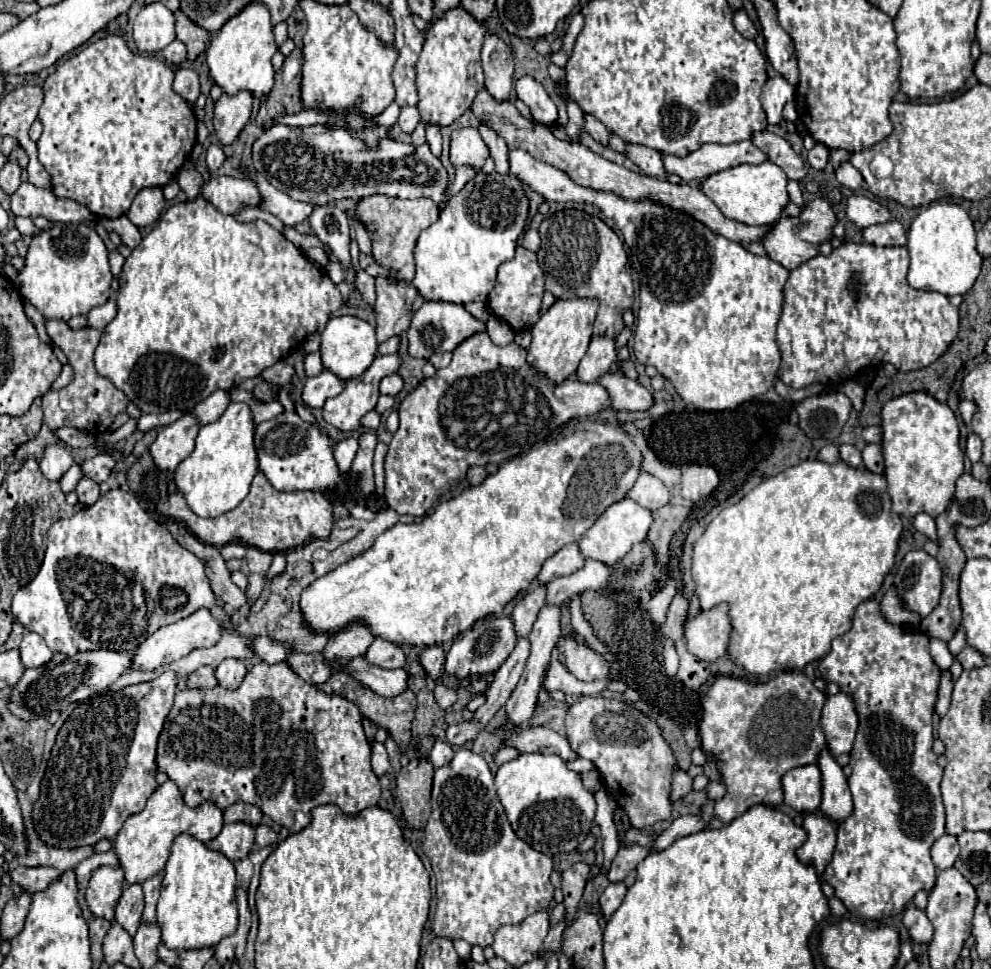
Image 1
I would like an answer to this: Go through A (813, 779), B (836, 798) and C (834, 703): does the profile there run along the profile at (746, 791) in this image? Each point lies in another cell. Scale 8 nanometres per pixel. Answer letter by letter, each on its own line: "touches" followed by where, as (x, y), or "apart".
A: touches (790, 770)
B: touches (820, 754)
C: touches (819, 723)

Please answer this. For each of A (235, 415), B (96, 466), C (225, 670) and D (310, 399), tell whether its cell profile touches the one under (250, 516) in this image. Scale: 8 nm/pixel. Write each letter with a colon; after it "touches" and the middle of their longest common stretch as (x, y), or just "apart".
A: touches (218, 514)
B: apart
C: apart
D: apart

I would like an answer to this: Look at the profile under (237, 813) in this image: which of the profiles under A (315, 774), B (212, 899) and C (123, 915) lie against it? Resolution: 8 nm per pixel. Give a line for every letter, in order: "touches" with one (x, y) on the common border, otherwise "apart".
A: touches (249, 804)
B: apart
C: apart

